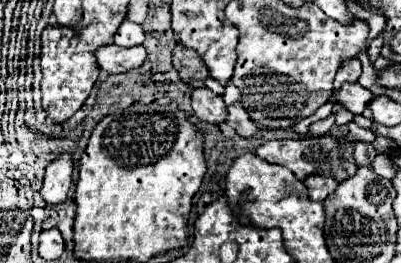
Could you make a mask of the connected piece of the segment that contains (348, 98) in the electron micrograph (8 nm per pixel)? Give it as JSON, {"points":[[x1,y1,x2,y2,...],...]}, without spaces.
{"points":[[355,82,355,84,343,84,337,92,333,92,329,102,341,104,351,114,361,114,367,108,371,96,373,94,367,88,363,88,359,82]]}

